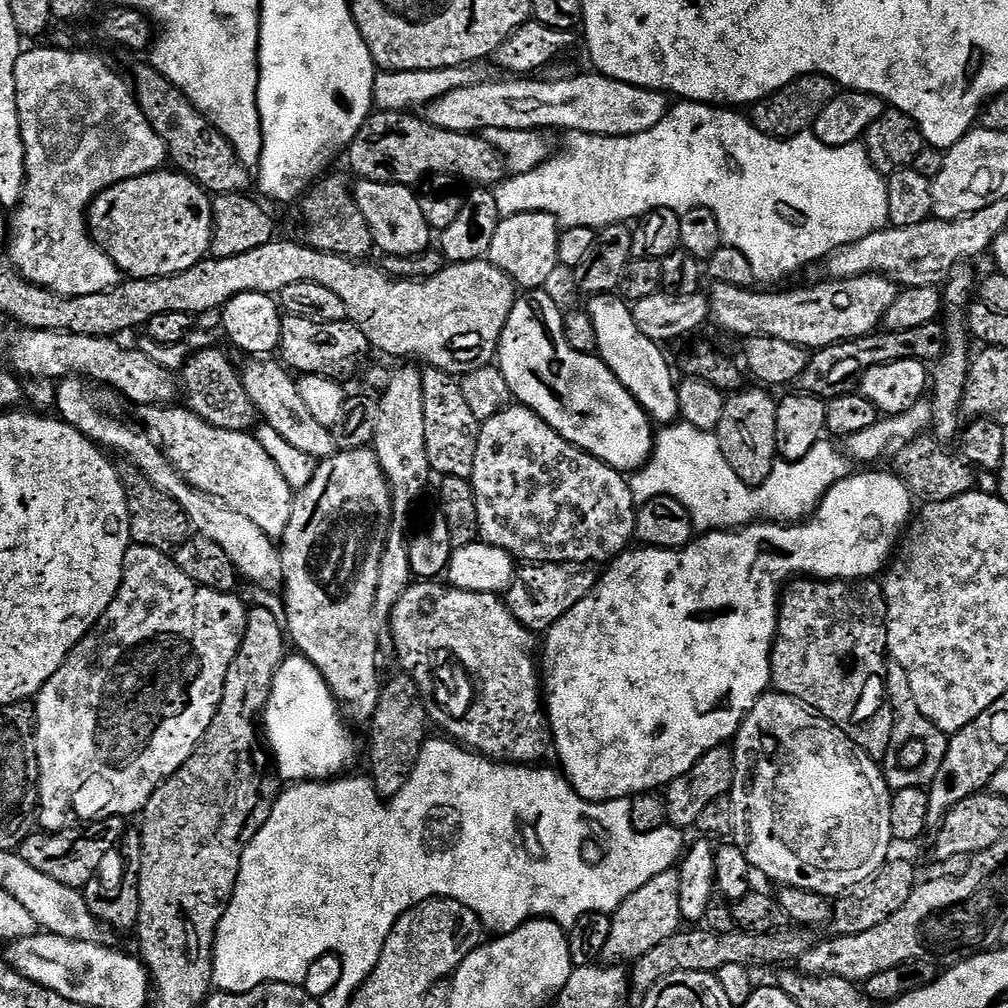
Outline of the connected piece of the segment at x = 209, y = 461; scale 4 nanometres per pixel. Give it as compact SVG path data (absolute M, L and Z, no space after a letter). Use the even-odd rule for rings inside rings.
M144 406L139 409L139 423L158 441L162 451L167 456L186 483L192 488L204 492L217 500L230 511L250 518L255 525L260 526L266 535L271 538L283 537L286 526L290 522L294 491L287 484L286 478L270 458L266 450L259 444L257 437L251 431L231 432L222 430L218 426L210 426L202 418L198 418L187 407L176 406Z

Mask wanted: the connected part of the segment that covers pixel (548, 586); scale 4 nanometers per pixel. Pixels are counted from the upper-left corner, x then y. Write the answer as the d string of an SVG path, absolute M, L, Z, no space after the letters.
M533 564L524 566L517 571L512 584L506 593L508 608L533 634L547 633L549 628L565 616L586 594L596 587L597 577L591 576L588 570L573 570L563 564Z

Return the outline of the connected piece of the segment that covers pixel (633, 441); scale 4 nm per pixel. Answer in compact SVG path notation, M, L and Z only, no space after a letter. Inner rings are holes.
M548 296L536 301L520 298L510 310L510 318L500 339L498 367L506 378L506 386L510 386L512 399L517 405L529 408L534 414L541 416L559 436L569 440L581 452L589 452L603 464L608 464L622 473L635 473L643 468L652 456L653 421L649 420L643 406L616 381L614 374L602 363L599 356L583 356L577 352L569 352L567 347L560 346L560 349L556 349L552 345L544 320L536 313L551 304L552 300Z

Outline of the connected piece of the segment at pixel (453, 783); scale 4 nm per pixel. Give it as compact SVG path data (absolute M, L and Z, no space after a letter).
M428 738L424 741L406 786L387 802L376 792L371 779L364 777L363 780L360 776L352 775L347 778L333 778L327 782L296 782L285 787L288 789L280 797L275 797L270 818L264 823L262 830L254 834L242 854L242 866L238 870L238 882L234 886L232 900L216 931L216 946L212 950L212 983L219 991L249 992L263 984L303 985L311 964L332 953L348 966L362 963L364 956L368 956L369 965L375 966L386 946L386 938L390 938L390 930L394 930L398 918L402 918L402 914L406 914L414 906L433 898L462 902L462 906L474 910L485 929L496 936L505 936L528 921L541 918L552 920L561 928L570 930L586 914L614 914L630 895L649 884L658 874L671 871L685 851L685 833L672 825L664 825L654 832L638 832L633 826L630 798L586 800L573 790L572 785L559 771L556 773L548 768L497 762L451 739L439 739Z

